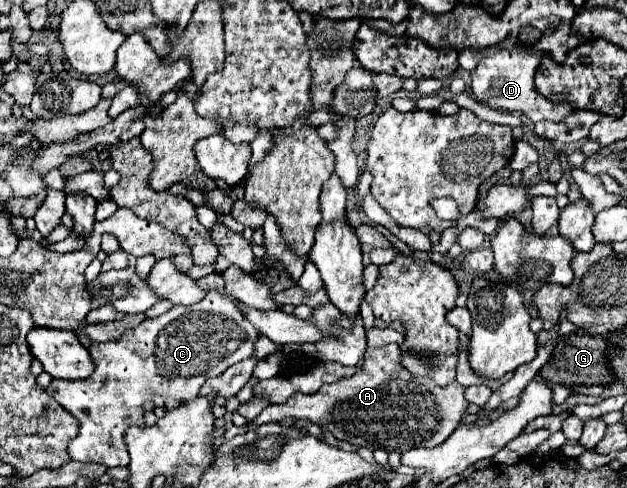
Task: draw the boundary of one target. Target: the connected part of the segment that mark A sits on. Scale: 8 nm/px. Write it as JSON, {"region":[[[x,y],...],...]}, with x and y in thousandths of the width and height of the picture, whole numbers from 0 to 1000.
{"region":[[[632,703],[587,715],[581,727],[581,744],[568,756],[568,764],[555,777],[539,777],[533,785],[523,785],[510,793],[501,809],[472,805],[450,830],[427,830],[408,859],[396,863],[396,879],[408,879],[421,867],[450,867],[459,859],[491,859],[494,867],[504,867],[507,875],[526,883],[536,900],[549,900],[568,916],[587,916],[587,920],[612,920],[612,924],[632,924],[644,928],[657,916],[695,916],[721,891],[721,883],[730,875],[734,855],[743,846],[746,822],[740,818],[740,793],[724,781],[715,793],[699,793],[689,777],[679,773],[660,773],[638,748],[638,711]]]}

